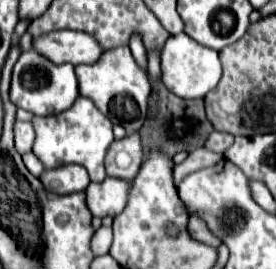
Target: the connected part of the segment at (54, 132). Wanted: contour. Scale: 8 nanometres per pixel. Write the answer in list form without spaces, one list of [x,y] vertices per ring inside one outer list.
[[[77,97],[73,107],[63,113],[47,115],[47,117],[33,117],[33,127],[37,133],[35,143],[33,143],[33,153],[39,157],[45,169],[55,169],[61,165],[77,163],[89,171],[89,177],[93,183],[101,183],[107,177],[103,161],[105,161],[109,145],[113,143],[113,131],[111,131],[113,125],[95,107],[91,99]]]

